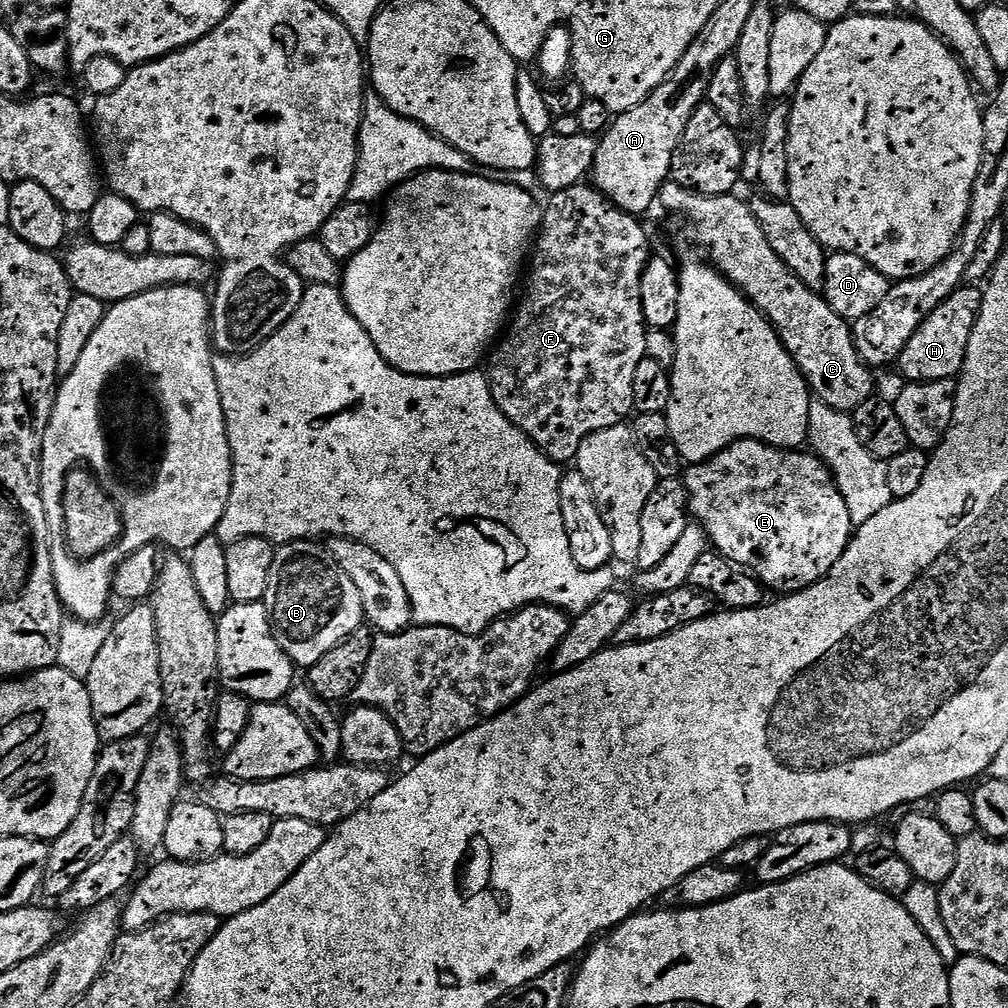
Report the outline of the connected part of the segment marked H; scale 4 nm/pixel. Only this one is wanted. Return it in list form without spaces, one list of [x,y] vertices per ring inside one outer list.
[[[962,286],[934,314],[914,330],[914,338],[906,342],[906,350],[902,350],[898,361],[898,369],[908,382],[934,382],[935,380],[951,380],[959,377],[964,371],[966,362],[966,346],[970,346],[970,334],[977,324],[978,314],[984,309],[982,298],[984,289],[980,286]]]

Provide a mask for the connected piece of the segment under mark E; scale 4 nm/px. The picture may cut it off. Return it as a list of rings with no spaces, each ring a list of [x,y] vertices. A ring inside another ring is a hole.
[[[736,440],[728,448],[722,449],[717,456],[711,456],[702,464],[693,464],[682,476],[686,490],[688,491],[688,511],[691,519],[703,528],[708,536],[709,545],[727,560],[733,560],[735,564],[741,564],[747,568],[769,593],[791,594],[801,592],[812,584],[818,583],[827,576],[834,562],[842,558],[848,541],[854,535],[854,525],[851,522],[850,513],[846,508],[846,500],[839,492],[839,486],[832,476],[831,470],[820,458],[808,450],[785,450],[775,448],[772,444],[764,444],[761,440]]]

